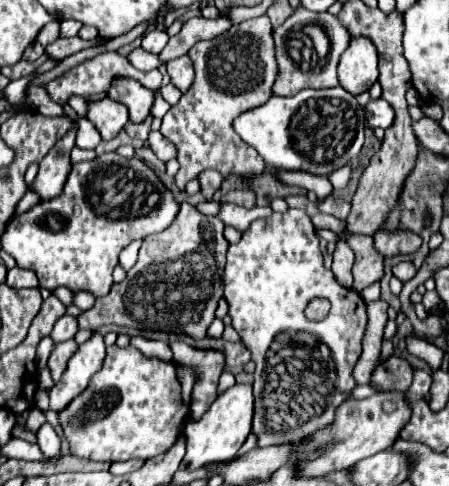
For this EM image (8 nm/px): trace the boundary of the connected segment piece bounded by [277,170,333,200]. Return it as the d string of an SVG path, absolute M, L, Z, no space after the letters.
M277 171L281 182L288 185L296 185L313 191L319 200L322 200L333 191L333 187L326 176L316 176L302 171Z

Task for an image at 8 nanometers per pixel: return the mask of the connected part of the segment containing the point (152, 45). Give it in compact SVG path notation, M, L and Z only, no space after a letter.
M156 28L156 30L144 34L144 38L142 38L142 48L144 48L146 52L160 54L162 48L168 44L168 40L170 40L170 36L168 36L166 32L162 32L162 30Z

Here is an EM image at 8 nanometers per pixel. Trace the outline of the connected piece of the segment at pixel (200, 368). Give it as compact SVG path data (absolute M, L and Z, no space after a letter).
M174 342L170 348L178 364L196 368L196 388L192 390L190 411L192 419L199 420L216 400L216 384L224 370L224 356L214 350L194 350L184 342Z

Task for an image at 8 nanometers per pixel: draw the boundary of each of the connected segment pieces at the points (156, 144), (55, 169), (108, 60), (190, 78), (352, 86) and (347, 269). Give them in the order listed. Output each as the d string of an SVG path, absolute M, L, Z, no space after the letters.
M150 132L150 144L152 144L152 152L162 160L168 162L172 158L176 158L176 146L170 144L160 132Z
M75 121L73 127L68 131L68 136L56 142L56 148L44 156L40 162L40 170L30 184L30 190L40 196L40 200L52 200L52 196L60 196L64 188L64 180L68 178L68 172L72 168L70 164L70 153L75 147L76 132L78 124Z
M100 52L96 54L94 58L66 70L62 76L58 76L56 80L44 84L48 96L52 102L56 104L68 104L70 96L82 96L82 98L90 98L94 94L106 94L108 88L112 86L112 82L116 78L132 78L132 80L138 80L142 86L146 88L160 88L160 82L162 82L162 74L158 70L150 70L150 72L142 72L142 70L136 70L126 56L118 54L118 52Z
M180 56L172 62L166 64L168 66L168 74L170 74L170 82L184 94L188 92L188 88L194 82L194 68L192 68L192 60L188 56Z
M358 36L350 40L350 46L340 56L338 80L352 96L370 90L370 86L378 80L378 52L368 38Z
M338 242L336 252L334 252L334 262L332 262L332 272L336 276L336 282L347 289L353 285L352 266L354 266L354 252L342 242Z

